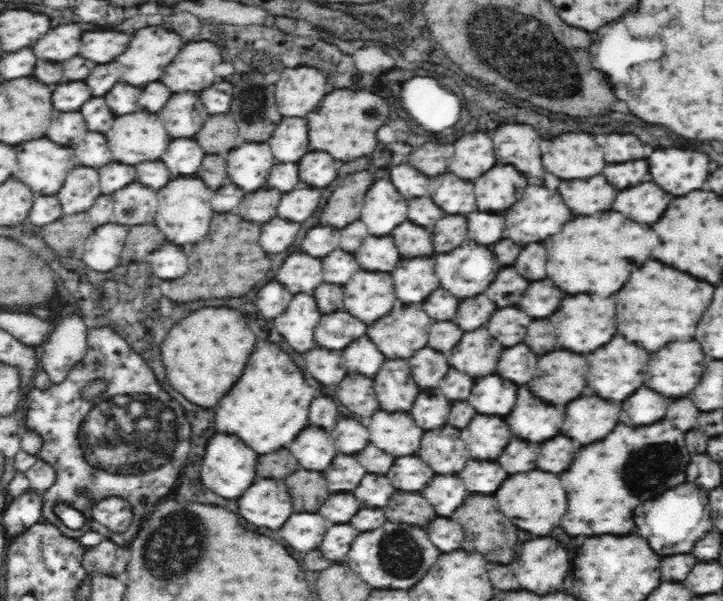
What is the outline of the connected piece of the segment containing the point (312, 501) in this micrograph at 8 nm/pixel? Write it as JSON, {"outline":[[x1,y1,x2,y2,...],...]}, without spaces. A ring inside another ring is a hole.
{"outline":[[304,468,290,474,286,478,286,486,292,494,296,512,316,512,330,496,324,476,320,472,310,472]]}

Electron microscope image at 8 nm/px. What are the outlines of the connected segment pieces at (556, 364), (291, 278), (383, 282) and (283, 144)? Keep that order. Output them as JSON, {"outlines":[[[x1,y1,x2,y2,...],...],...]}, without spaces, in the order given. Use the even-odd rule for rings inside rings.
{"outlines":[[[568,350,550,352,538,360,538,368,542,374,528,382,534,396,552,404,568,404,582,394,588,370,582,354]],[[292,254,280,266,276,280,288,288,288,292,312,294,322,284,322,264,308,254]],[[356,272,350,284,344,286,344,304,346,310,352,316,358,316,362,322,370,324,384,316,394,302,394,290,392,290,392,276,390,274,380,274,380,272]],[[282,118,268,140,276,160,298,162,308,152,308,126,302,118]]]}

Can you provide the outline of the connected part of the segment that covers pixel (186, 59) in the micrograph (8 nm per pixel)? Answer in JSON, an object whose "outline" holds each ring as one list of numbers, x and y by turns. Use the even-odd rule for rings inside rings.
{"outline":[[192,42,166,68,162,82,172,92,200,92,208,88,216,76,214,66,220,64,220,48,212,42]]}

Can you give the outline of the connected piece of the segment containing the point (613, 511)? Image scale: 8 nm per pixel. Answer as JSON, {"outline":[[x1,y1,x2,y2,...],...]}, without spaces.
{"outline":[[660,420,650,426,616,426,612,434,604,440,588,444,578,450,572,466,560,474,568,494,568,514,564,514,560,526,570,536,600,536,600,534,628,534,634,528,634,508,640,506,644,500,656,498,666,492,670,486,678,486,686,482,686,466,690,462,690,454,684,444,684,432,676,430,672,422]]}

